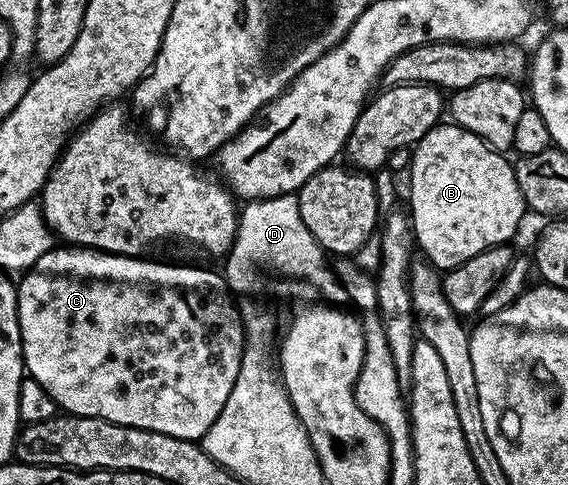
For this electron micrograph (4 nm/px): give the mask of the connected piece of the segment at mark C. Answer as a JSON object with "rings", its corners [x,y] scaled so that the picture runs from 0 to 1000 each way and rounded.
{"rings":[[[102,507],[72,530],[55,557],[37,567],[30,584],[32,666],[39,695],[39,744],[51,777],[74,794],[77,808],[114,852],[157,862],[181,862],[197,874],[254,882],[296,899],[349,911],[373,882],[380,858],[394,841],[394,825],[408,810],[408,792],[430,744],[426,730],[428,666],[421,658],[421,633],[393,567],[380,555],[361,557],[356,548],[283,548],[282,542],[234,526],[194,524],[158,509]]]}

